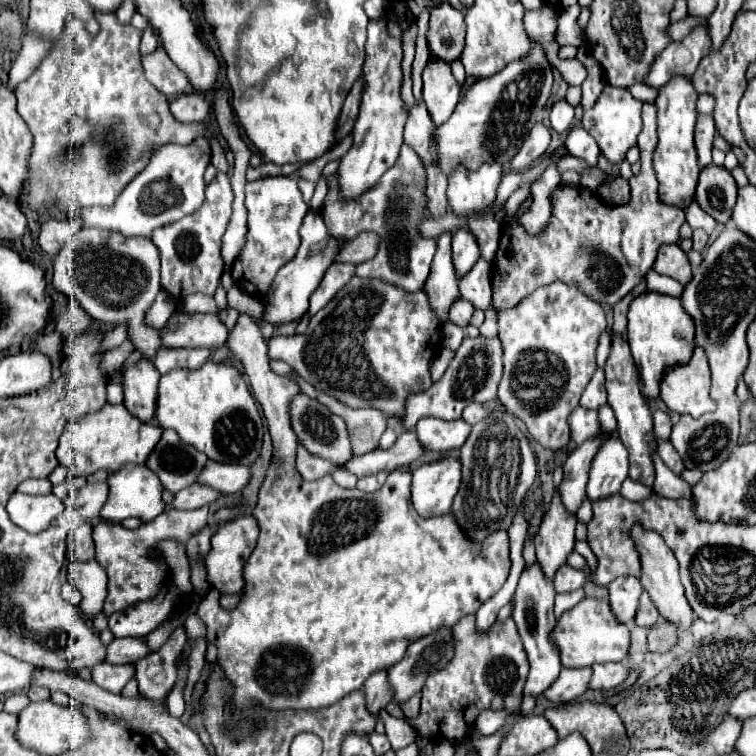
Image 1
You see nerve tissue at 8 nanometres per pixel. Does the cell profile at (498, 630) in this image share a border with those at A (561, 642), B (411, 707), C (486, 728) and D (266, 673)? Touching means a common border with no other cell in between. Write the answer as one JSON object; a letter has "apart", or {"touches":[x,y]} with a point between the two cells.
{"A":"apart","B":{"touches":[418,709]},"C":{"touches":[491,708]},"D":{"touches":[463,617]}}

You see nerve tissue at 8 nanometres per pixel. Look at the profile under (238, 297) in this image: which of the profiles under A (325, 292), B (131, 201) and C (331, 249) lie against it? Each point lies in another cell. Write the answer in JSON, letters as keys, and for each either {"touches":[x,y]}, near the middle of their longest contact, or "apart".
{"A":"apart","B":"apart","C":{"touches":[262,316]}}

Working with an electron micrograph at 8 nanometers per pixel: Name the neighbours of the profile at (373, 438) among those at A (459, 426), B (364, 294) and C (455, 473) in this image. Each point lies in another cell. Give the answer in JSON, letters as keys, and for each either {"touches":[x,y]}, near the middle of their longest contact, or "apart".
{"A":"apart","B":{"touches":[356,406]},"C":"apart"}

